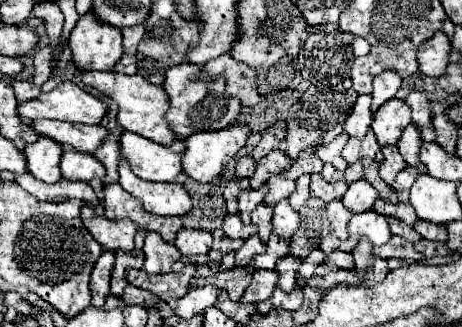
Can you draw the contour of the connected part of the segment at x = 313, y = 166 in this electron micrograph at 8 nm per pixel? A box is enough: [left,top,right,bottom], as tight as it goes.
[284,149,322,179]

